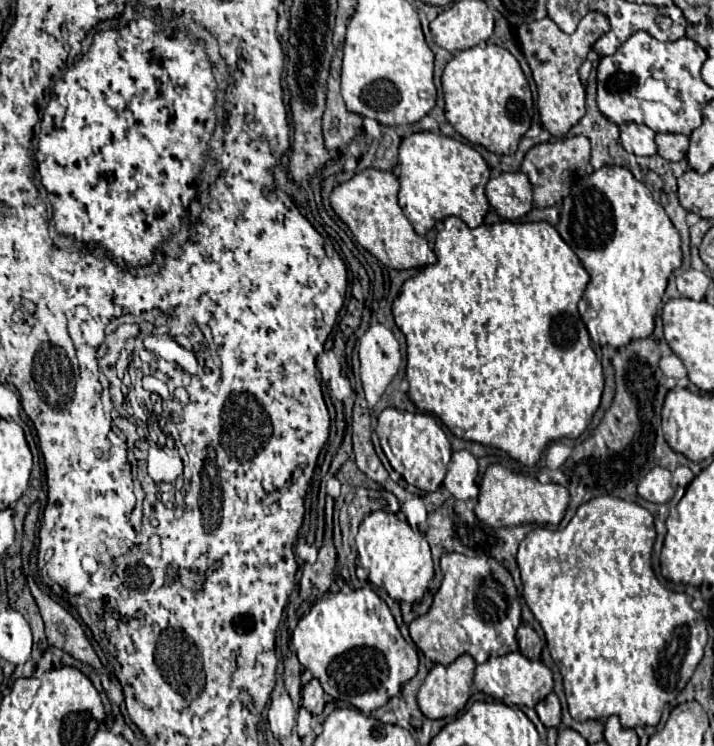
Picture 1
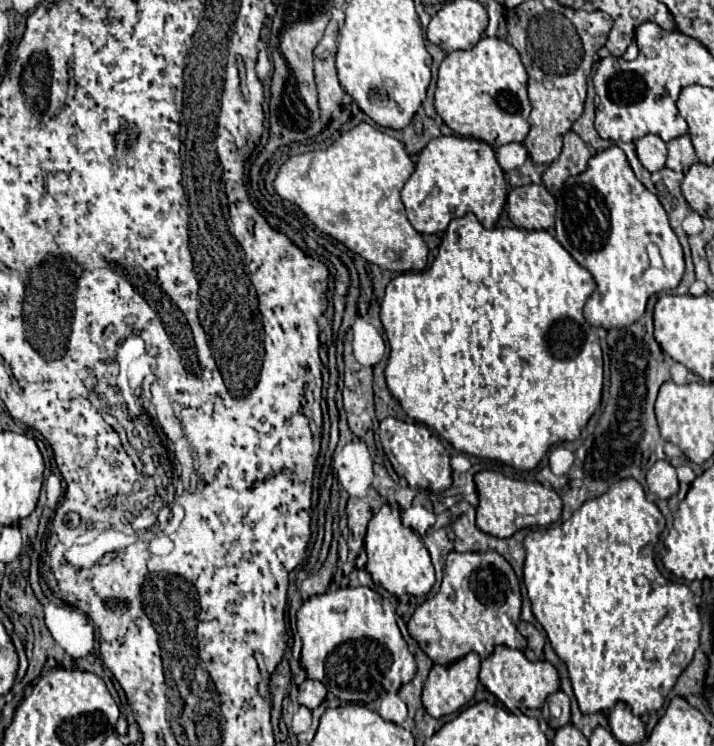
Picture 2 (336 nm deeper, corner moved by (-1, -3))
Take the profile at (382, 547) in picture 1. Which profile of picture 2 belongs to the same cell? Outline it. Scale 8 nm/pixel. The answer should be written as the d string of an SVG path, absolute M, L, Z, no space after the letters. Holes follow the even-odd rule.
M384 504L380 508L380 512L374 514L374 518L368 524L364 546L366 554L368 554L366 570L370 572L372 580L376 584L380 584L384 590L388 590L390 594L424 596L434 586L434 582L436 582L434 566L430 562L430 554L428 554L426 546L422 544L422 538L414 530L402 526L400 512L392 510L392 506Z

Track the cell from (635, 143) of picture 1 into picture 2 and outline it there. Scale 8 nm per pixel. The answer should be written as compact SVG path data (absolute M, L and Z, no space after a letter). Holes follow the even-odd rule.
M646 134L636 140L636 152L648 172L658 172L666 166L666 142L656 134Z

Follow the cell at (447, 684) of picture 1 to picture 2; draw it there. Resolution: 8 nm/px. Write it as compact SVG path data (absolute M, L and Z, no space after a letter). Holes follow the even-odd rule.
M470 652L448 666L434 664L422 692L426 712L440 718L462 708L476 692L478 672L480 656L476 652Z

